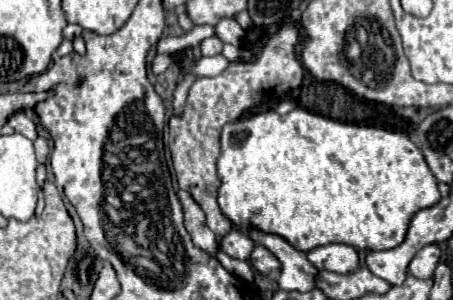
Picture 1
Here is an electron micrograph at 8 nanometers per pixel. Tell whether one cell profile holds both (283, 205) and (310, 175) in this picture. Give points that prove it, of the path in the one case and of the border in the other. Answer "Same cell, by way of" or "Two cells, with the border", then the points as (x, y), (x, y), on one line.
Same cell, by way of (284, 205), (288, 190)

